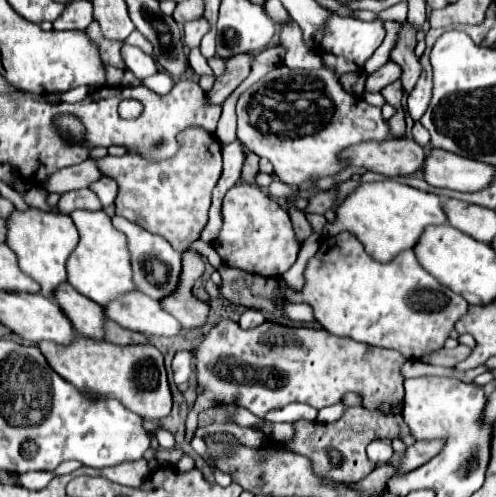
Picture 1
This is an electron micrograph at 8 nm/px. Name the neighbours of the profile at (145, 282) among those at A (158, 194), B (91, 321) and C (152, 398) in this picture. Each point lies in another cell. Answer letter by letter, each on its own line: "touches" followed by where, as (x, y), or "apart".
A: touches (150, 232)
B: apart
C: apart

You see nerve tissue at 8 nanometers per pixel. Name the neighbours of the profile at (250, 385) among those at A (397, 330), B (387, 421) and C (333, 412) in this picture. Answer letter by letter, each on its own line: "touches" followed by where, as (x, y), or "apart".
A: touches (361, 342)
B: touches (371, 408)
C: touches (328, 405)

